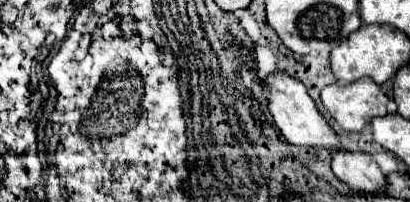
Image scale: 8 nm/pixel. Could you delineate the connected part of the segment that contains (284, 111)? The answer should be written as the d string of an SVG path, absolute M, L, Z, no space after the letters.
M274 71L266 77L266 93L270 99L270 111L274 115L274 121L288 143L300 145L300 147L312 147L312 149L332 149L332 151L346 149L340 143L340 139L336 137L334 129L328 125L328 121L320 115L312 97L306 93L306 87L298 79L290 77L286 73Z

